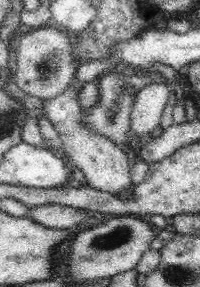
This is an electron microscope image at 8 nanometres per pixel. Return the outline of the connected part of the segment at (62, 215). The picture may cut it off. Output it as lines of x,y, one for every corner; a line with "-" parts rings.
45,204
45,206
29,208
26,216
29,216
35,222
40,222
43,226
57,230
67,230
72,226
84,227
90,219
83,209
61,204

